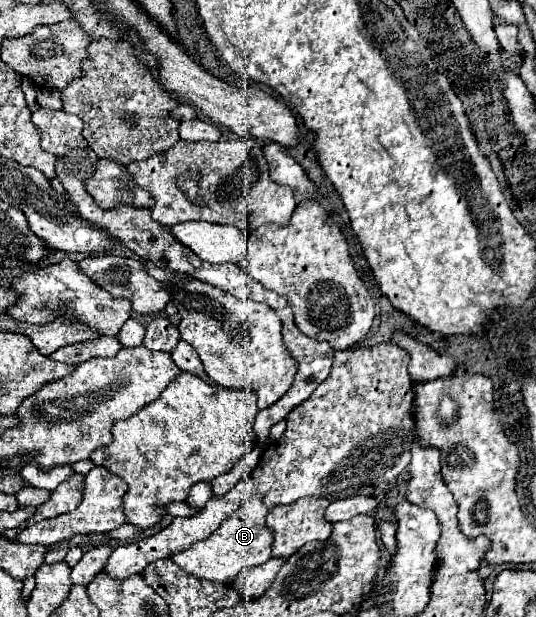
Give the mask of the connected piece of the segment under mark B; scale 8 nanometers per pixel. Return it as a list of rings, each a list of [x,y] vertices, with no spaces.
[[[253,494],[247,498],[233,516],[229,516],[209,538],[195,542],[191,548],[171,554],[171,560],[177,562],[185,572],[195,574],[205,580],[215,580],[215,582],[233,582],[237,574],[241,574],[249,566],[257,566],[269,560],[271,556],[271,544],[273,544],[273,534],[265,524],[265,518],[271,510],[265,506],[261,494]]]

